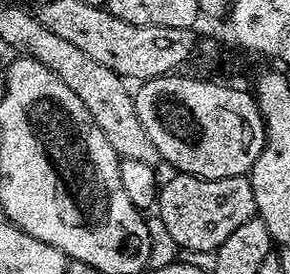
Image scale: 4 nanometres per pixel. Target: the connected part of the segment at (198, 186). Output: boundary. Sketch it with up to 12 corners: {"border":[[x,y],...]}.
{"border":[[247,176],[162,181],[167,236],[213,254],[256,219]]}

